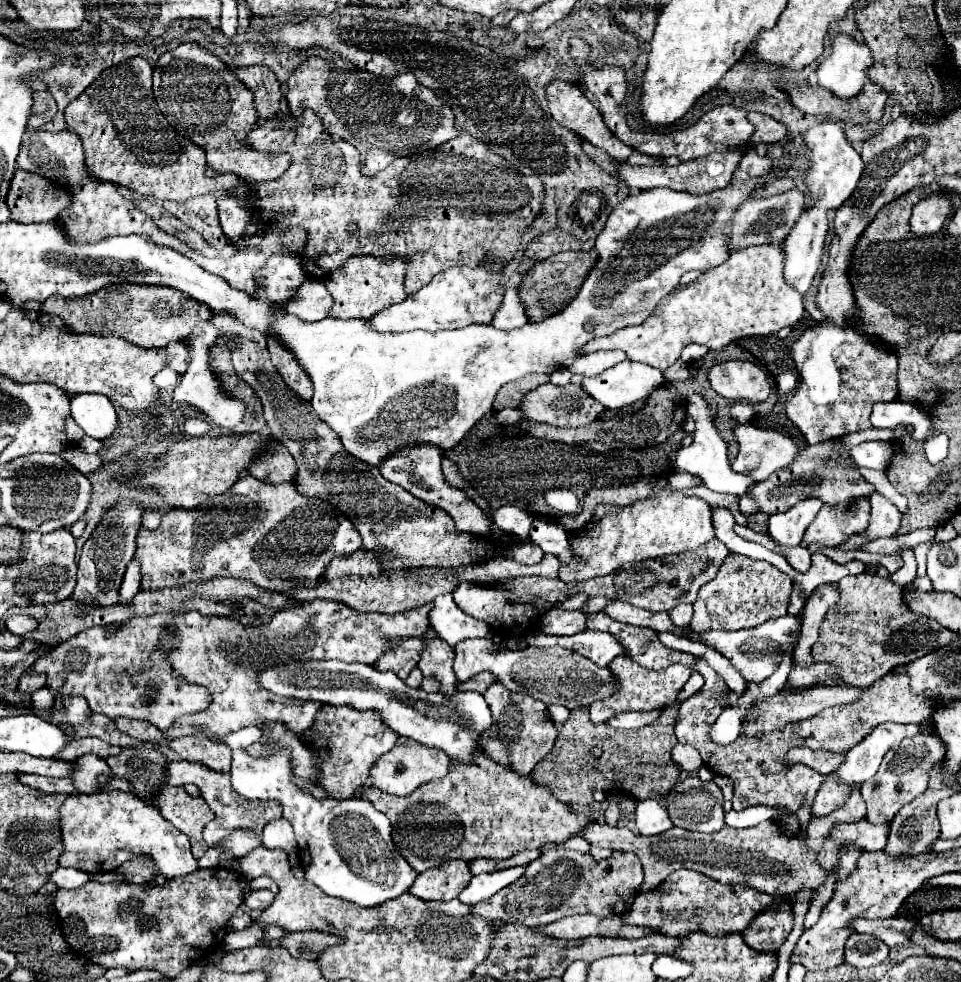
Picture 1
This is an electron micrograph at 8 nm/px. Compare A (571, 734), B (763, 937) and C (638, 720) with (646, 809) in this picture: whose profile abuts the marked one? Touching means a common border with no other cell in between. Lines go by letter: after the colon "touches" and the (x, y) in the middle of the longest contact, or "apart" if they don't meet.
A: touches (650, 798)
B: apart
C: apart

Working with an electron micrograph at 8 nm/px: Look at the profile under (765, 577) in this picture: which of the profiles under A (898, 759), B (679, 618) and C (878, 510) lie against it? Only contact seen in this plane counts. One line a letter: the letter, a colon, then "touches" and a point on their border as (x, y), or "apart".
A: apart
B: touches (692, 614)
C: apart

